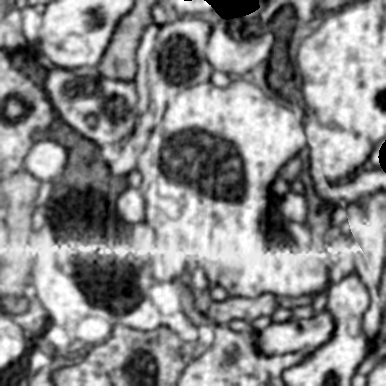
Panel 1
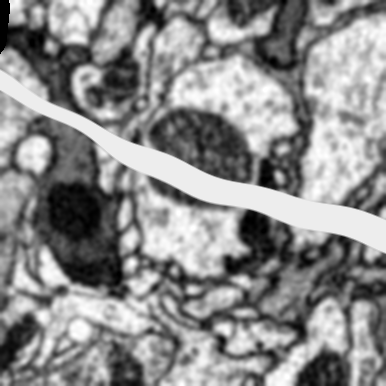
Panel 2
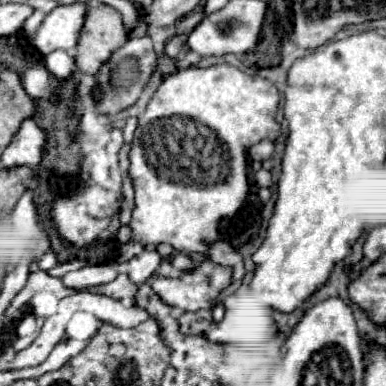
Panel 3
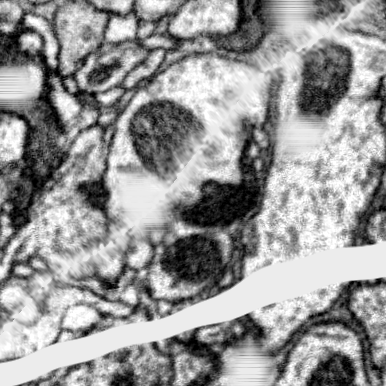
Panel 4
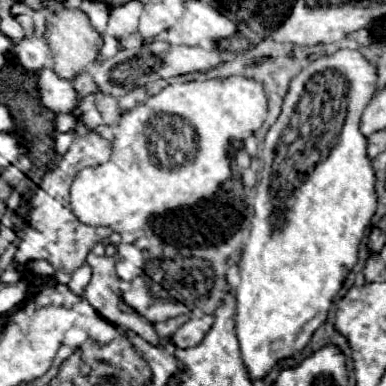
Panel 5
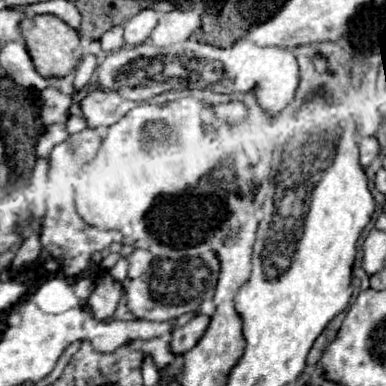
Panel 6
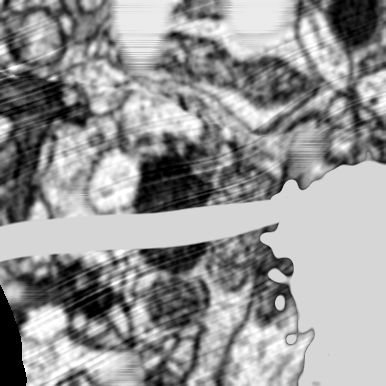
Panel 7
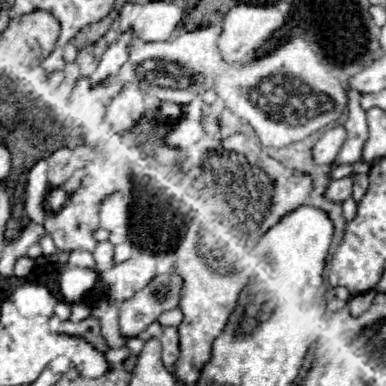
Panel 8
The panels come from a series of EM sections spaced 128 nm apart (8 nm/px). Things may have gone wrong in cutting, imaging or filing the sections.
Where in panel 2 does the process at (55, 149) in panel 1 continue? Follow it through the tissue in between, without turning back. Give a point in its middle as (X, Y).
(36, 155)

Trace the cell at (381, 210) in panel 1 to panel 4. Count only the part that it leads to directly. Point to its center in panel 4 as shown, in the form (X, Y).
(378, 227)

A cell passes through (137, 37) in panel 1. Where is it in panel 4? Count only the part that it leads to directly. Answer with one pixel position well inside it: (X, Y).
(81, 28)

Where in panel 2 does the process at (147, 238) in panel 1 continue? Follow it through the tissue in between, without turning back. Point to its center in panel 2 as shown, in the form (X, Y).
(127, 244)

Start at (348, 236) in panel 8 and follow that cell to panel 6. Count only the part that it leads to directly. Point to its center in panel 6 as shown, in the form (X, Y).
(379, 251)

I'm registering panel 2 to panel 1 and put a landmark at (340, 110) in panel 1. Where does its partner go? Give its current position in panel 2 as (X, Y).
(351, 113)

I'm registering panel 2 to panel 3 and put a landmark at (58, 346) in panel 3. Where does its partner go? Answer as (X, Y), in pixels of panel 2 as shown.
(55, 355)

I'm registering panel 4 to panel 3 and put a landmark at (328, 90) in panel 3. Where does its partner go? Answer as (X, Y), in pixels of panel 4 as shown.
(332, 73)

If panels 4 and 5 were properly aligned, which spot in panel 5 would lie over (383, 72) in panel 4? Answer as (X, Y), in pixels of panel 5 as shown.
(379, 88)

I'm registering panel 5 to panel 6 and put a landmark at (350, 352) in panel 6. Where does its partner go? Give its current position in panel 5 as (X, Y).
(342, 354)

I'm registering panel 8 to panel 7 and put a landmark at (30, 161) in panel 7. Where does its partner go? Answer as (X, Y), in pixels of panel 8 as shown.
(28, 189)

